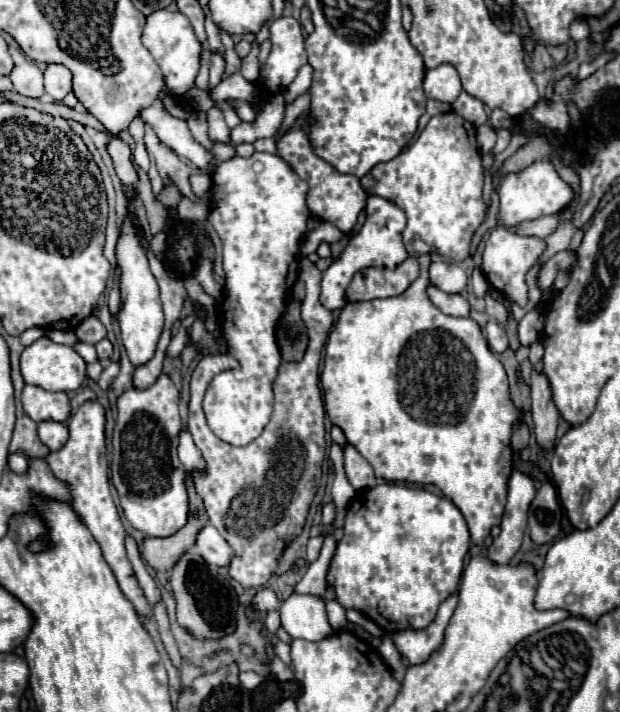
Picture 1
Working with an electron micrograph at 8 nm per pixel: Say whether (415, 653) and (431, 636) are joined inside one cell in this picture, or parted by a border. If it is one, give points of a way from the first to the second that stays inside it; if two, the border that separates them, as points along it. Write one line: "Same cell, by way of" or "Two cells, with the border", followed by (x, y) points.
Same cell, by way of (428, 647)

